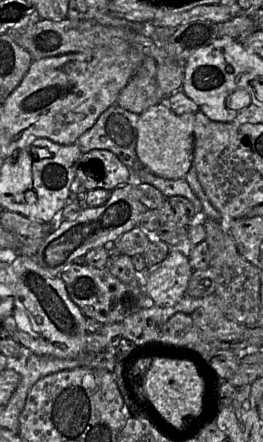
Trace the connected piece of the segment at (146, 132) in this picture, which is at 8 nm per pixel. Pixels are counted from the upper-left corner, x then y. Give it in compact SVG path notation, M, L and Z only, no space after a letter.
M159 103L142 114L140 122L139 166L166 181L183 179L189 169L193 129L198 111L177 111L169 103Z

